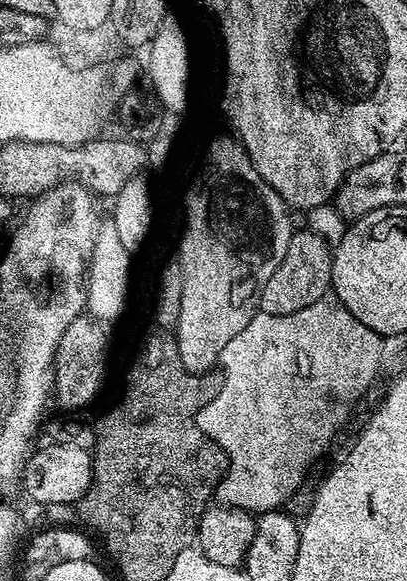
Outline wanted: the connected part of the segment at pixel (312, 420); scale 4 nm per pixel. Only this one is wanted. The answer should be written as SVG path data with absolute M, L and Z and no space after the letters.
M320 299L301 311L293 311L289 315L273 315L272 313L256 312L239 329L239 334L227 345L227 354L223 357L223 385L215 398L204 400L195 415L195 425L209 439L213 439L227 454L227 471L217 486L217 501L220 505L246 509L252 515L268 513L270 509L286 506L289 495L297 491L300 485L308 480L307 468L327 449L327 444L335 437L335 432L347 421L351 408L363 397L363 392L375 381L379 373L379 364L383 361L384 338L374 333L361 319L353 316L338 300Z

